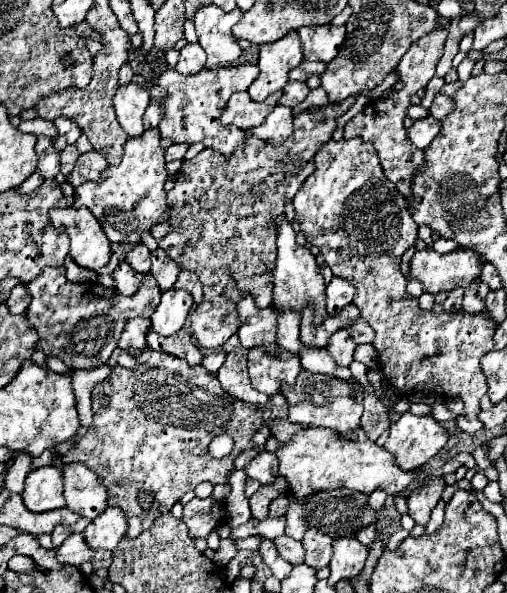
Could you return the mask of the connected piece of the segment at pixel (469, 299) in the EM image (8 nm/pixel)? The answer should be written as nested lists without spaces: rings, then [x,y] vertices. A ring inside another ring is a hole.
[[[480,280],[472,282],[470,288],[468,288],[466,294],[464,294],[464,310],[470,312],[470,314],[478,314],[478,312],[484,310],[484,302],[476,296],[476,286],[478,286],[478,282],[480,282]]]

